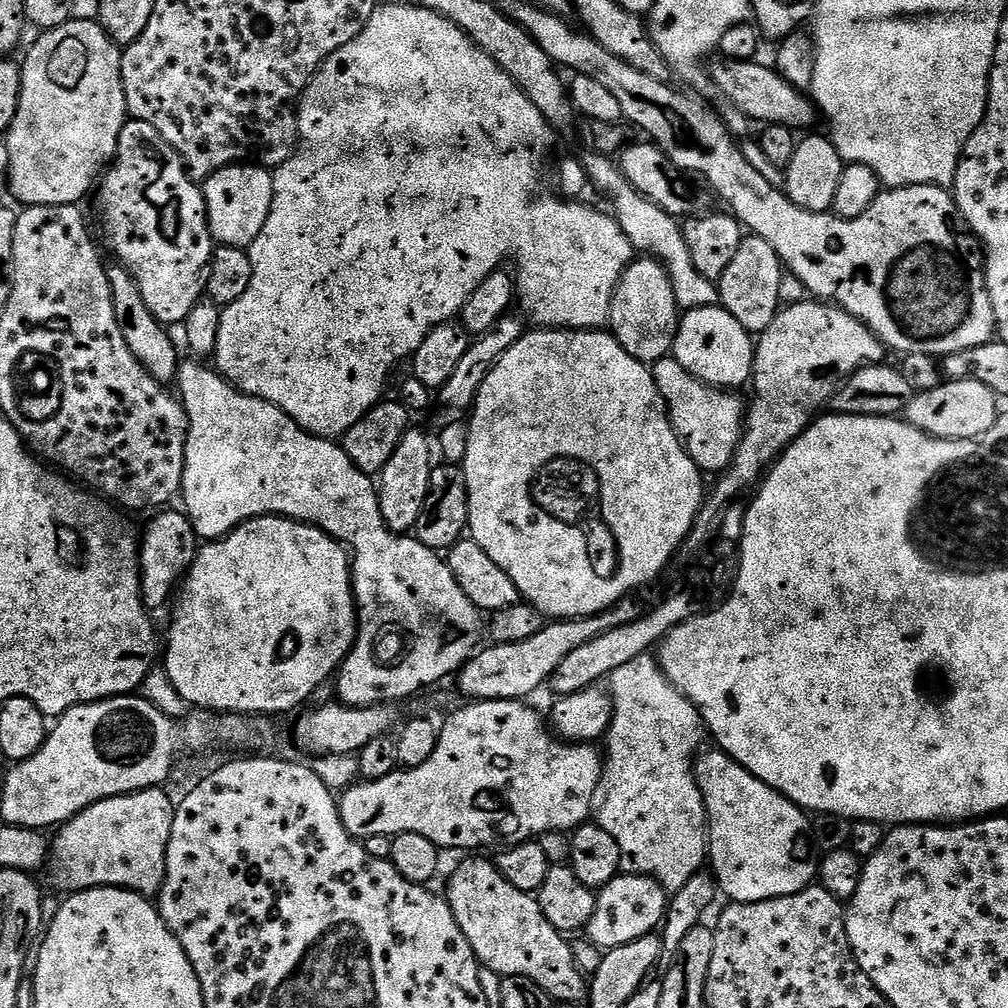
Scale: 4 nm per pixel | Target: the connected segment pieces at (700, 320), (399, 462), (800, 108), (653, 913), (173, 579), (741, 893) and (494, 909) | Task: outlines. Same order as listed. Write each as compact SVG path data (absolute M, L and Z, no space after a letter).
M723 306L699 308L684 312L674 338L671 353L695 380L711 388L740 390L752 379L752 363L756 357L753 333L748 332Z
M409 430L398 442L398 450L386 462L386 466L378 473L378 491L380 494L380 509L386 526L392 532L408 534L413 531L418 522L418 514L422 514L422 506L426 502L426 494L430 486L430 478L434 461L434 448L428 445L428 440L422 433Z
M727 58L713 59L710 79L715 89L718 92L720 90L733 104L729 104L733 109L741 113L744 111L752 120L761 120L761 125L783 126L793 130L810 127L818 117L815 103L801 89L790 86L790 82L781 78L775 67L768 65L767 68L764 64L756 63Z
M617 874L609 884L599 889L596 913L586 929L587 939L601 950L611 950L643 936L651 936L664 924L669 903L669 893L656 880L648 876Z
M161 511L142 532L140 546L140 599L149 610L160 608L168 599L173 599L182 577L192 567L198 551L198 537L192 522L183 511Z
M707 750L701 751L694 761L694 771L696 774L696 785L700 788L700 793L706 806L706 814L708 815L707 859L710 861L710 872L718 885L719 891L723 895L725 892L729 896L727 898L729 901L738 904L753 904L754 902L762 902L763 900L773 900L779 896L793 896L801 892L803 888L809 887L817 879L818 860L817 857L812 857L812 852L814 853L812 829L809 817L804 817L807 816L805 809L801 808L799 804L795 804L793 800L787 800L783 794L777 792L769 784L762 782L754 774L750 774L748 768L743 768L737 760L733 760L732 757L727 756L727 754L719 750L713 750L713 752L707 752Z
M464 860L452 872L452 877L448 880L448 892L446 891L446 899L450 910L454 914L454 918L458 922L458 926L462 930L462 934L466 934L466 942L470 942L470 946L474 950L477 960L485 968L489 968L492 972L497 972L501 978L506 976L521 976L522 978L530 978L534 982L538 982L538 986L542 986L542 990L546 990L546 994L552 996L553 1001L564 1004L576 1004L585 999L588 995L590 987L589 981L585 979L579 968L576 967L574 954L571 952L571 943L566 939L565 933L559 932L554 926L550 926L550 922L546 922L546 914L542 914L540 909L540 901L533 893L523 892L514 886L510 886L510 882L506 882L506 878L502 878L502 874L496 869L495 863L489 860Z

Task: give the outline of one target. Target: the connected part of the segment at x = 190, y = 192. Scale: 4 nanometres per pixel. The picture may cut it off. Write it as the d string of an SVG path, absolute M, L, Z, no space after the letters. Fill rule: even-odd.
M129 119L122 126L122 134L118 138L116 159L103 173L98 184L98 192L99 188L100 220L104 223L104 236L108 239L108 244L112 247L113 254L116 255L113 257L138 282L138 290L142 290L142 298L145 300L146 306L150 306L150 314L154 314L154 318L158 318L161 324L165 326L173 326L172 324L176 324L176 326L183 325L184 319L190 314L190 310L194 310L194 306L198 301L205 299L208 291L208 271L212 265L212 253L214 251L214 241L212 231L208 228L208 211L206 210L201 185L188 177L188 169L184 167L184 162L180 159L179 154L170 147L166 142L166 138L162 138L162 134L158 134L158 130L154 130L154 126L150 126L150 122Z

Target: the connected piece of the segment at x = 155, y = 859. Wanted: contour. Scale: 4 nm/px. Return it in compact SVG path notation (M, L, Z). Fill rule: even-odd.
M163 787L144 788L141 792L131 792L125 796L111 796L73 816L55 833L56 837L51 837L52 880L64 894L82 892L86 888L127 888L145 898L159 893L164 884L166 850L176 817L176 804L164 791Z

